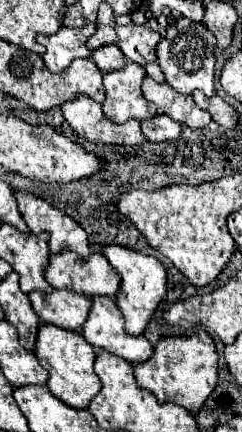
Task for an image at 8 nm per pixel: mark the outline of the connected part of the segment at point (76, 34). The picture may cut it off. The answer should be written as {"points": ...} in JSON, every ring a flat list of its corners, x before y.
{"points":[[61,27,55,35,51,37,43,37,39,35,39,43,45,45,45,53,43,53,43,61,47,65,47,69,51,73,61,73,63,69,67,69,67,65,77,59,77,57,89,57,91,51,85,47,85,41,91,33,95,33,95,27,91,27,93,31,87,31,87,27,83,29,73,29,73,27]]}

